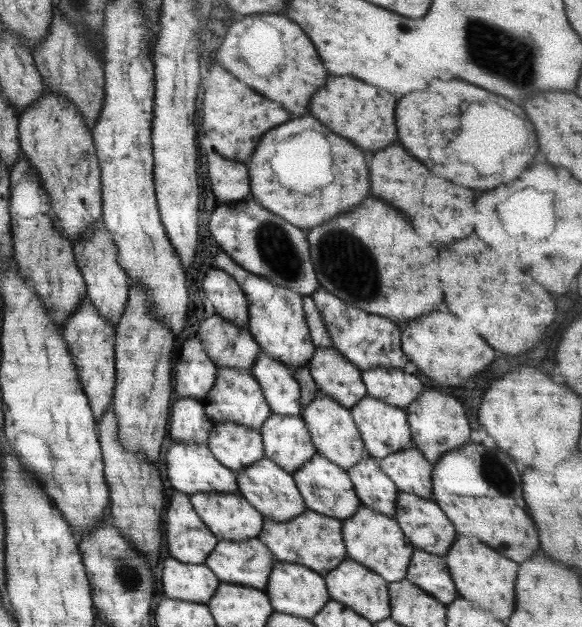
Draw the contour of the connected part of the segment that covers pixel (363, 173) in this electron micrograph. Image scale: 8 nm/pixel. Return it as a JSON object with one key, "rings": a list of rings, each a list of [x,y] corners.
{"rings":[[[299,117],[299,119],[291,119],[287,123],[281,125],[285,135],[297,135],[305,129],[313,129],[317,133],[323,133],[325,139],[331,143],[331,153],[333,153],[333,181],[329,185],[325,185],[323,189],[315,189],[309,191],[307,195],[301,193],[291,193],[289,189],[283,189],[277,183],[277,177],[273,175],[273,171],[269,169],[269,159],[275,153],[275,143],[273,139],[267,139],[267,133],[261,137],[261,143],[255,147],[251,163],[247,165],[249,171],[249,189],[250,197],[257,199],[257,205],[261,205],[263,209],[269,210],[273,215],[281,217],[287,223],[299,227],[299,229],[313,229],[325,221],[329,221],[331,217],[337,217],[339,213],[345,213],[353,207],[357,207],[369,193],[369,173],[367,173],[367,163],[363,159],[363,153],[359,149],[355,149],[349,141],[333,135],[329,129],[325,129],[317,119],[313,117]]]}

